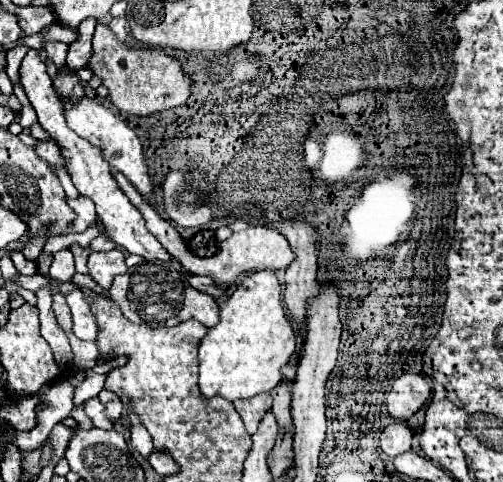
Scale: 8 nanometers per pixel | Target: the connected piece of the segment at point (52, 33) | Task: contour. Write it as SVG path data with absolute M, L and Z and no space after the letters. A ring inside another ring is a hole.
M49 25L39 31L43 35L43 43L47 41L63 41L63 43L73 43L77 39L77 31L71 33L71 29L61 29L59 25Z

